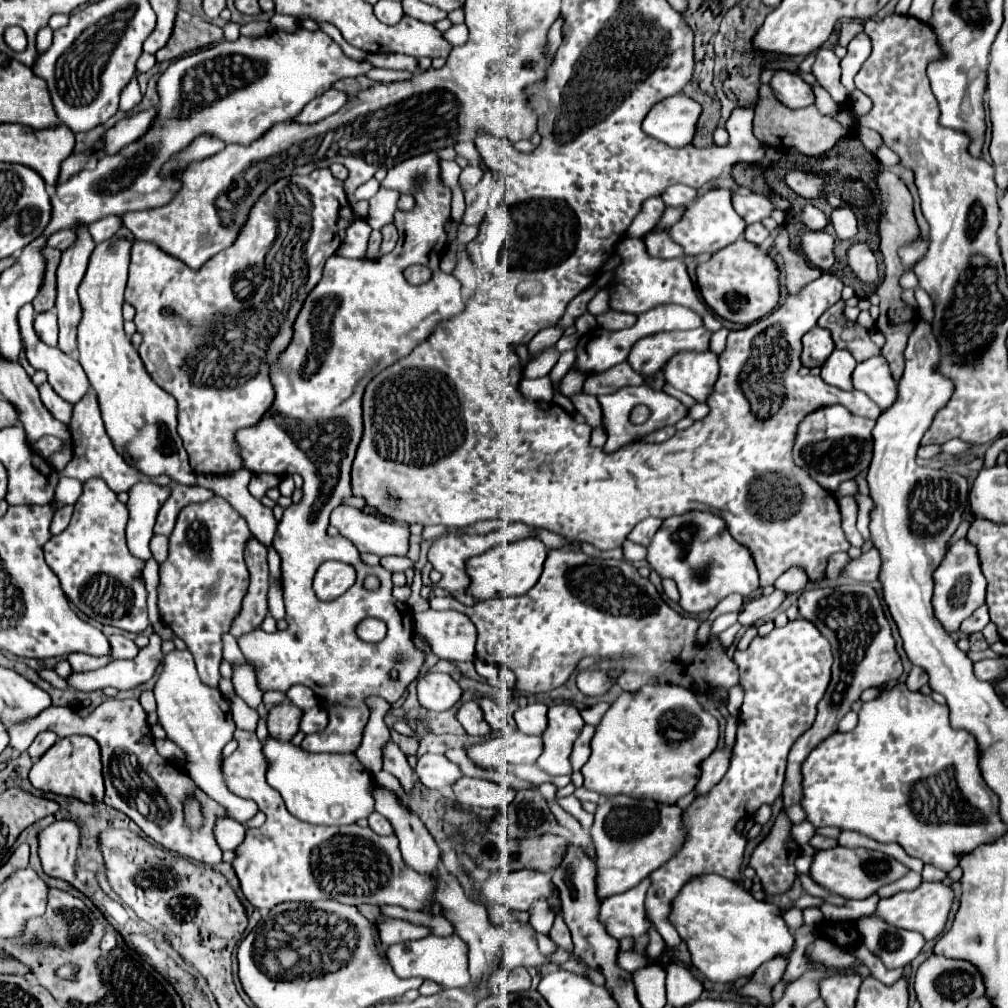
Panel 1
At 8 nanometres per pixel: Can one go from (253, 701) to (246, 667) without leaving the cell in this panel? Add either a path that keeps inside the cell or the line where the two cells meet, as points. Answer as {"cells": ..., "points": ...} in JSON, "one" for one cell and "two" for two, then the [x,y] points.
{"cells":"one","points":[[246,684]]}

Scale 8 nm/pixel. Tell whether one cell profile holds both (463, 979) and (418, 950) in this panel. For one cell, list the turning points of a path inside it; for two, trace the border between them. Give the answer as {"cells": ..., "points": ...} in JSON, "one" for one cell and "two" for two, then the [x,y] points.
{"cells":"one","points":[[428,946]]}

